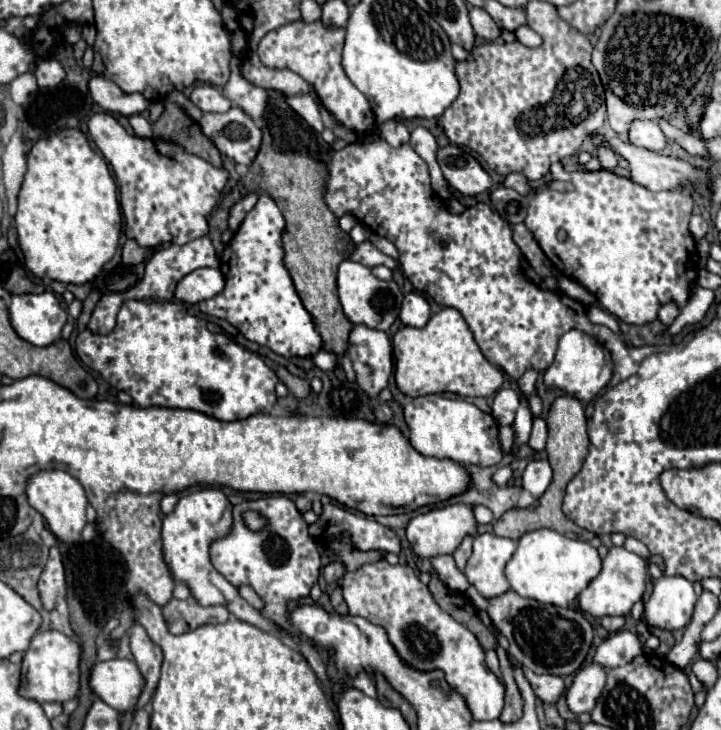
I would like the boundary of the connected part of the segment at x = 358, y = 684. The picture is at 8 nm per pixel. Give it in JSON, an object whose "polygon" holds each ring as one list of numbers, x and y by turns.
{"polygon":[[361,672,355,679,353,679,352,685,357,689,362,690,366,695,372,698,377,698,375,683,367,672]]}

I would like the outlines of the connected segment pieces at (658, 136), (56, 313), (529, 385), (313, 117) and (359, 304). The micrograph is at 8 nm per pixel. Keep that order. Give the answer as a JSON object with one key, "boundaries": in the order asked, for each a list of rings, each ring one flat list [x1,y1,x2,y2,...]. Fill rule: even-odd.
{"boundaries":[[[636,120,630,128,630,142,654,152,662,152,666,148,666,136,652,120]],[[52,292,22,294,10,300,10,322,16,334,34,344,50,346,60,338,68,320,68,310]],[[526,370,526,372,524,372,524,376,516,380,516,384,518,384,518,390,520,390,524,396,530,396,530,394,534,392,536,378,538,378,538,372,536,372,536,370]],[[292,96,292,98,288,98,288,106,290,106,296,114,300,114,300,116,306,120,306,124,312,126,316,132,322,132,322,130,324,130,318,104,314,102,312,96]],[[344,260,338,268,338,296,344,308,344,314,352,324,366,324,368,328,388,330,392,322,398,318,398,310,402,304,402,292,394,280,386,282,372,274,372,270,364,264]]]}

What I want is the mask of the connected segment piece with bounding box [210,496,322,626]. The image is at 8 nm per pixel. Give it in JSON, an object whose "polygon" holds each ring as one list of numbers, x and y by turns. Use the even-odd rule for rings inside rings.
{"polygon":[[266,496,234,506,234,524,228,536,210,544,212,566,236,588,248,584,266,602,262,610,268,620,278,626,288,626,288,602,300,600,310,594,310,588,318,582,322,560,316,542,308,536,308,524,286,496],[240,510,260,510,268,518,268,526,262,532,252,532,244,526]]}

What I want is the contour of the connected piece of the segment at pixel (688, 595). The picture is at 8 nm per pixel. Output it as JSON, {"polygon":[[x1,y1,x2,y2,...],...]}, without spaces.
{"polygon":[[662,576,654,582,654,590,644,604,642,622,670,632,680,630,690,622,694,604,692,582,682,576]]}

